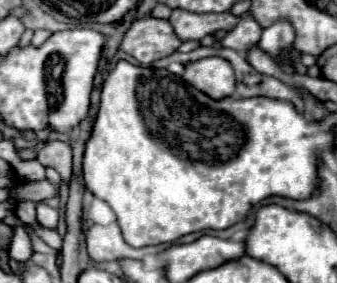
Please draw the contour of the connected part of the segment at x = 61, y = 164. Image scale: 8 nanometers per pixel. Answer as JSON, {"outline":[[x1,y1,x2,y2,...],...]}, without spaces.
{"outline":[[59,140,47,142,47,144,39,150,37,160,39,160,43,166,55,168,55,170,61,174,63,182,69,184,71,181,71,146,69,146,69,144,59,142]]}

